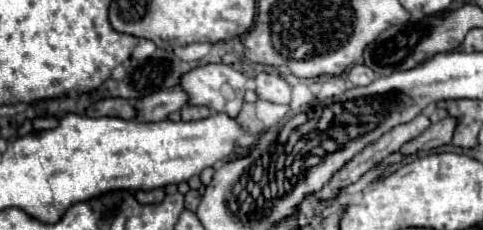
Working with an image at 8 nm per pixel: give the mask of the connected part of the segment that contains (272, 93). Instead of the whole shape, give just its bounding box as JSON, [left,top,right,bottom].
[257,74,291,104]

